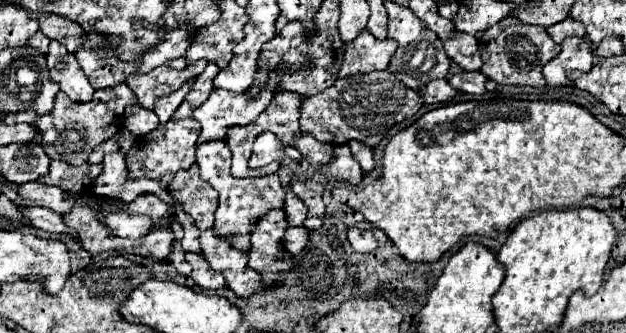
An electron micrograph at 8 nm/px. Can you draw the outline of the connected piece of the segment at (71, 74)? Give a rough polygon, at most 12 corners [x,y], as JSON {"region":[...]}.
{"region":[[52,41],[50,79],[76,103],[92,101],[74,53]]}

